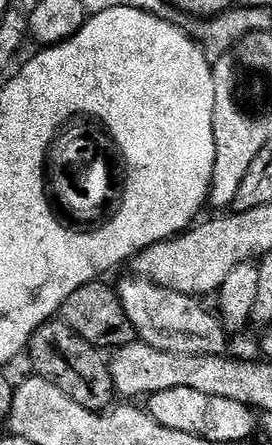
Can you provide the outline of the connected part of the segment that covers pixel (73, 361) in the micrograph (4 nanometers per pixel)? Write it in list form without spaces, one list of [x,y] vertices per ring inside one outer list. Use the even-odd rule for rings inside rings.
[[[50,321],[44,323],[39,329],[35,329],[29,339],[28,355],[30,361],[33,362],[34,369],[37,370],[34,372],[40,378],[51,381],[51,385],[55,385],[68,399],[75,401],[75,405],[83,405],[83,409],[88,411],[102,412],[114,402],[114,400],[112,401],[115,399],[113,378],[109,373],[109,363],[106,356],[104,359],[101,356],[104,354],[98,348],[89,344],[83,337],[76,335],[64,321]]]

